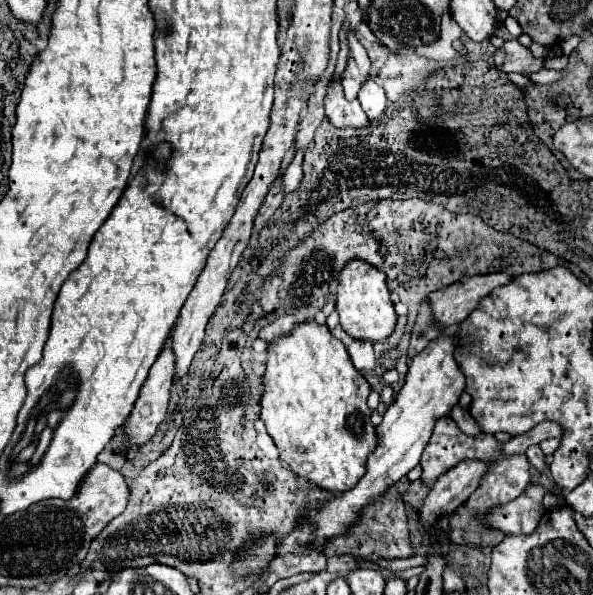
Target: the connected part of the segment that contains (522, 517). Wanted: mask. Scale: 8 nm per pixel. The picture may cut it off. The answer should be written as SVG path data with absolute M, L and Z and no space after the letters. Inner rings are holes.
M529 485L527 491L515 501L493 507L493 511L489 511L487 523L503 533L515 535L533 533L541 515L545 513L545 507L541 503L545 491L547 489L543 485Z

